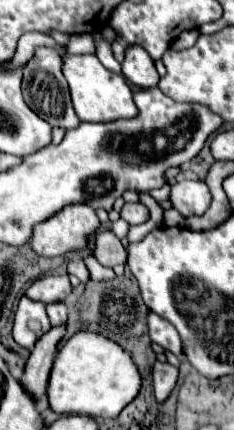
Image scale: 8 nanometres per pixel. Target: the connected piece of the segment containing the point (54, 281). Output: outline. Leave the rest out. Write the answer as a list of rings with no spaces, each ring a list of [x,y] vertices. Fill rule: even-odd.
[[[42,276],[26,290],[26,296],[30,300],[50,304],[50,302],[64,300],[70,294],[70,290],[72,286],[68,276]]]

